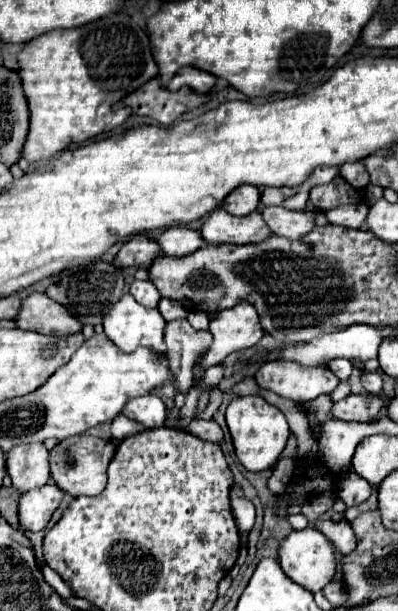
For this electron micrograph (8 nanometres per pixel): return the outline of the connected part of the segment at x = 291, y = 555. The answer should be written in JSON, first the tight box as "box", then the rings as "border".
{"box":[280,527,336,593],"border":[[[306,527],[302,531],[292,531],[282,541],[282,545],[280,545],[280,565],[292,581],[296,581],[304,589],[316,593],[316,591],[322,591],[336,575],[336,549],[324,533],[320,533],[318,529]]]}

